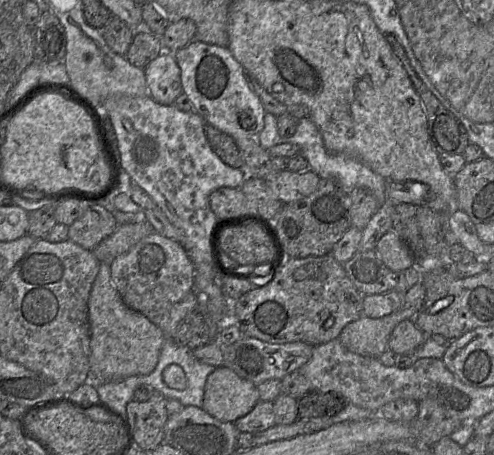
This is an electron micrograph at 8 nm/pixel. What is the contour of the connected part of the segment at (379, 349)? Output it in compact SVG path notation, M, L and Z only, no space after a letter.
M403 305L397 311L382 318L361 316L343 328L338 340L353 353L379 358L388 350L394 328L404 320L414 320L417 312L416 308Z

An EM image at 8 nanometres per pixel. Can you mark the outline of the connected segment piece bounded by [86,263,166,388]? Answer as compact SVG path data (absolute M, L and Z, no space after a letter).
M101 263L88 299L90 326L90 369L86 382L94 388L100 384L122 380L131 376L151 374L157 366L166 336L162 330L144 315L130 309L123 302L111 279L110 264Z

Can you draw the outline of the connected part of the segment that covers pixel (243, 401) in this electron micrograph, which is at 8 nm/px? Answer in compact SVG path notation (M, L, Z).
M217 367L208 376L202 408L221 422L234 423L237 419L247 415L259 402L257 385L238 376L228 367Z

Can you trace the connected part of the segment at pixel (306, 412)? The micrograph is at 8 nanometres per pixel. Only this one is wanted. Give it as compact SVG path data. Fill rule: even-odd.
M310 391L297 399L297 420L332 417L341 412L346 405L346 399L340 394Z

